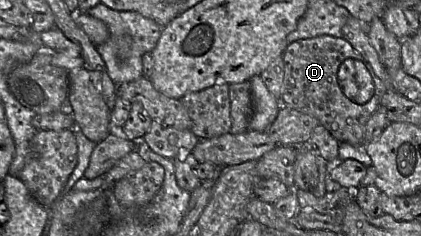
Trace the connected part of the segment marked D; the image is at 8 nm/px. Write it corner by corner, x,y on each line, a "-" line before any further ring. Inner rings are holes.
321,35
288,44
283,53
284,81
282,99
293,109
317,118
320,124
340,143
354,146
367,145
365,143
365,127
380,106
382,95
387,92
385,84
376,76
372,67
343,37
-
346,59
356,59
364,62
374,83
374,94
362,105
348,99
338,84
338,69

